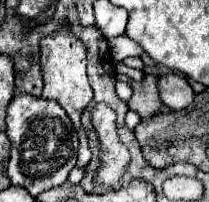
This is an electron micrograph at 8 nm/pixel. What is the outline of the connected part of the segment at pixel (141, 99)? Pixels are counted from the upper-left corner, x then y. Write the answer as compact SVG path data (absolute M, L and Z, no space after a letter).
M145 75L143 83L133 83L133 97L127 101L127 107L137 111L141 119L151 119L161 113L163 101L159 95L159 79L155 75Z

